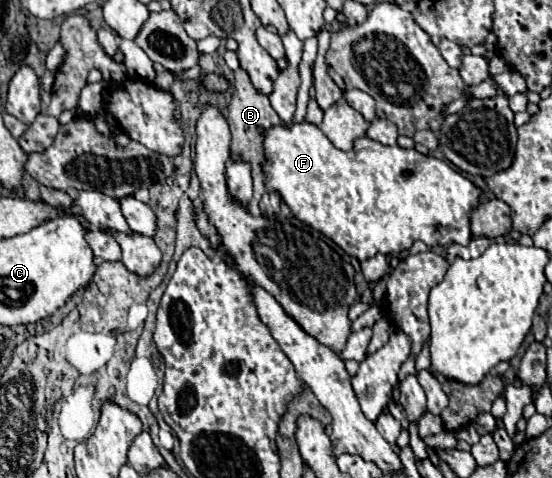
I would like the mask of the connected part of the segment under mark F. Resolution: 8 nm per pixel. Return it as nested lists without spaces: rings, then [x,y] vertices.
[[[316,37],[304,43],[304,55],[300,63],[302,85],[298,91],[298,109],[294,113],[292,127],[272,127],[266,131],[264,151],[266,151],[266,187],[280,193],[280,197],[288,203],[292,213],[306,225],[318,229],[326,237],[330,237],[336,245],[340,245],[348,255],[364,261],[378,253],[392,255],[410,249],[416,241],[424,241],[428,247],[448,247],[452,243],[468,245],[472,239],[470,233],[470,217],[474,209],[480,205],[482,191],[462,177],[456,169],[452,169],[446,161],[422,155],[416,149],[388,147],[372,141],[370,137],[360,137],[354,141],[352,151],[340,151],[332,145],[332,141],[312,123],[306,123],[306,105],[308,105],[308,89],[312,85],[312,65],[316,59],[318,41]]]

